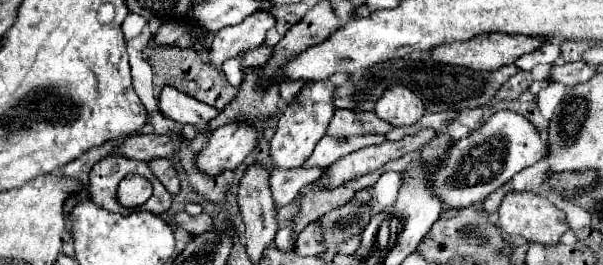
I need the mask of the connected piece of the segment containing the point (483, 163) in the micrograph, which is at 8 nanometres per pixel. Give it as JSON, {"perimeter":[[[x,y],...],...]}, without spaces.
{"perimeter":[[[500,110],[492,114],[482,128],[456,142],[450,150],[448,162],[442,164],[432,178],[432,186],[446,204],[446,208],[464,208],[476,202],[502,184],[506,184],[520,170],[536,164],[548,154],[548,144],[542,140],[536,126],[522,114]]]}

